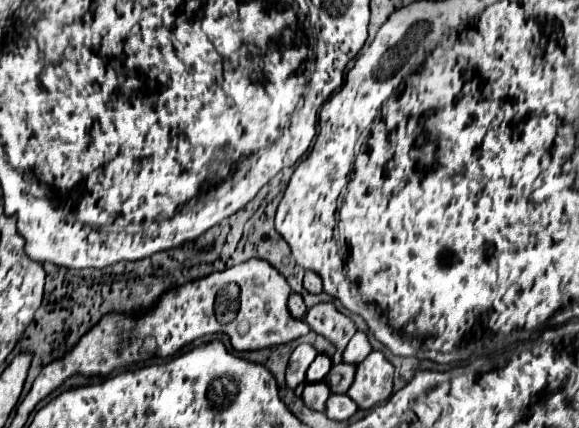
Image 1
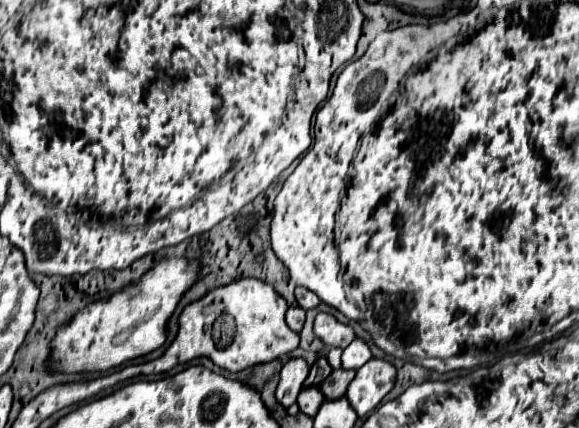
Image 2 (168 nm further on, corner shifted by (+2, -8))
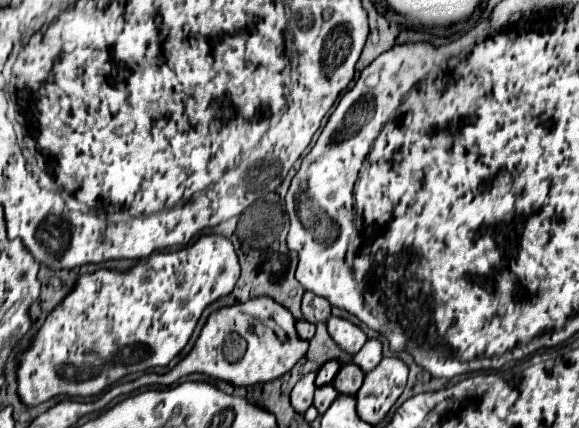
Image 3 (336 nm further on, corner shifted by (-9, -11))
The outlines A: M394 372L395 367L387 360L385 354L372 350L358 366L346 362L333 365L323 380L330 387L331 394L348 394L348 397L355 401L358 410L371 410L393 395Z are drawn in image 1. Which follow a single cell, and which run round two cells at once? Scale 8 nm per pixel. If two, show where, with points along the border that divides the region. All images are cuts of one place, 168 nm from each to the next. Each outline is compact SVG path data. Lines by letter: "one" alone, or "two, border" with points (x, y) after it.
A: two, border (357, 366), (353, 380), (347, 393)

